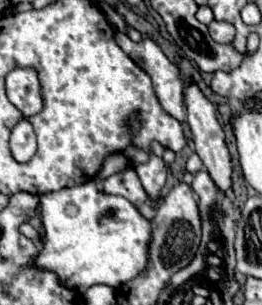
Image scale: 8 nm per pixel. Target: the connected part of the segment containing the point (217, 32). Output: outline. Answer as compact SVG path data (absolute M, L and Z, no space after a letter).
M212 21L208 25L208 29L216 43L232 43L232 39L234 39L234 27L226 21Z

